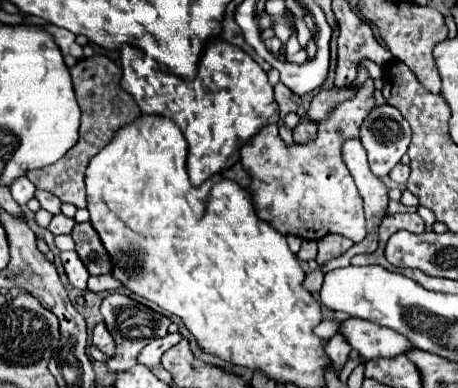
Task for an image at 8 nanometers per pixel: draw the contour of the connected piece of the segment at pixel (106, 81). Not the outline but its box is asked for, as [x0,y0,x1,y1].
[27,55,139,209]

